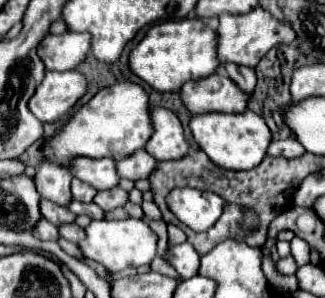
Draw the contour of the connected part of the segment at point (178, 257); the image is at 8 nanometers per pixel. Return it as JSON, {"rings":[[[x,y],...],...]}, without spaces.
{"rings":[[[180,243],[180,245],[168,245],[164,261],[172,265],[182,279],[190,279],[198,273],[200,267],[200,255],[190,247],[190,243]]]}

